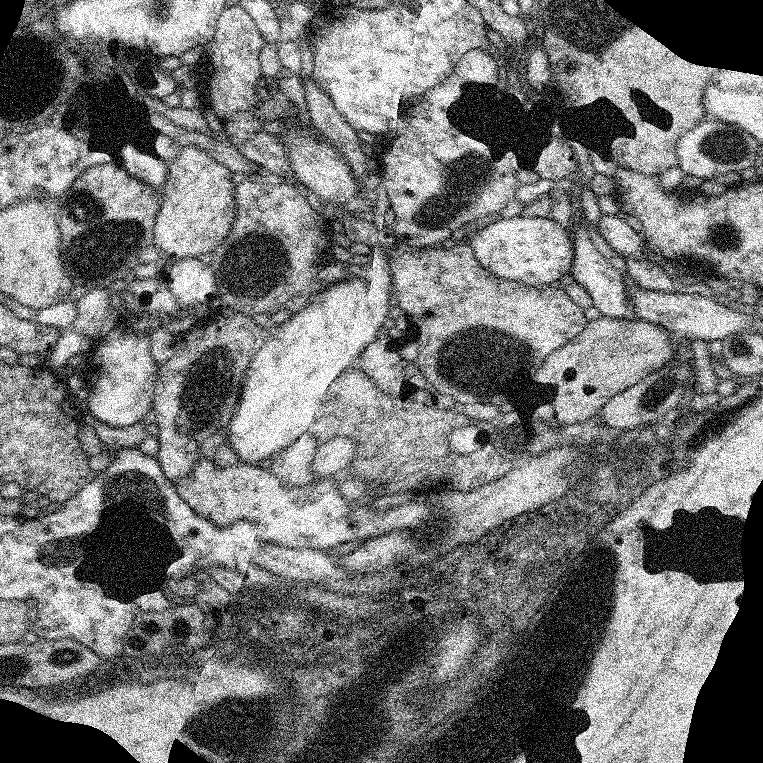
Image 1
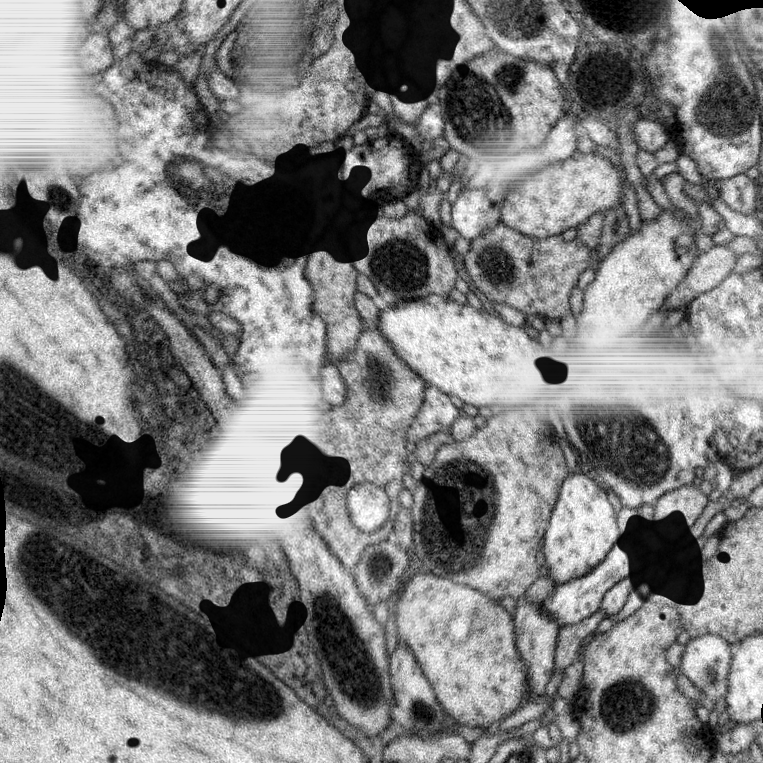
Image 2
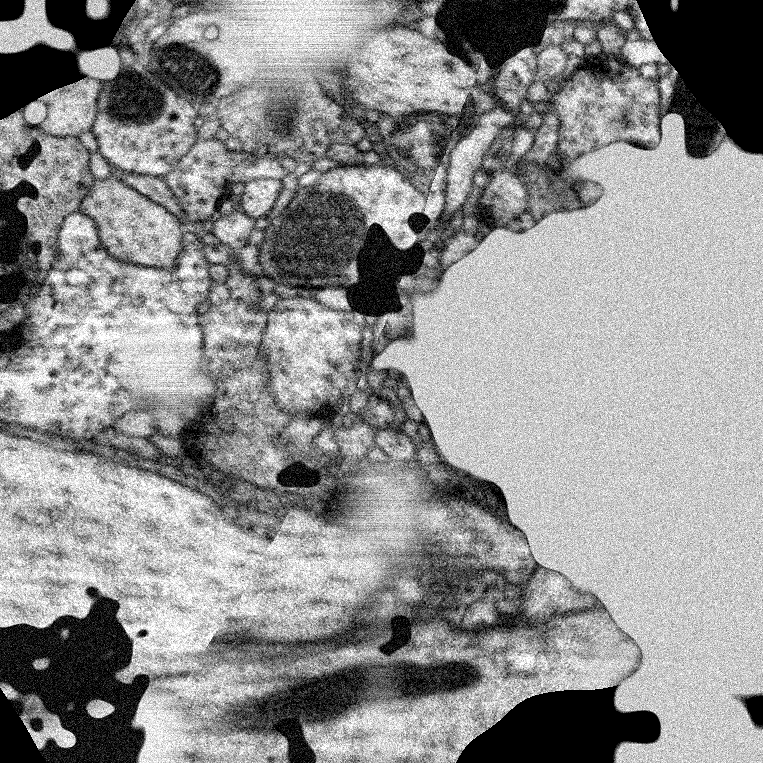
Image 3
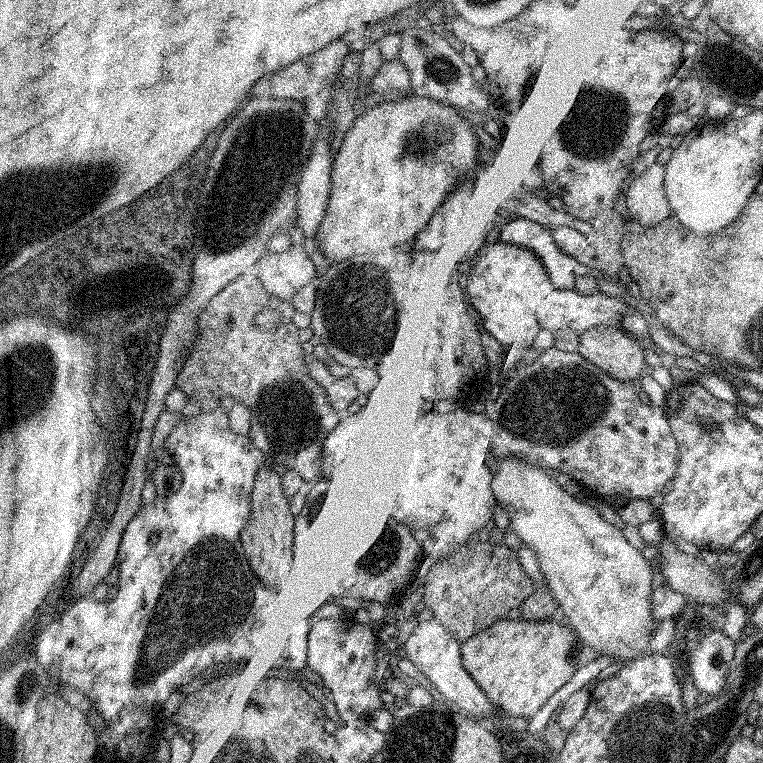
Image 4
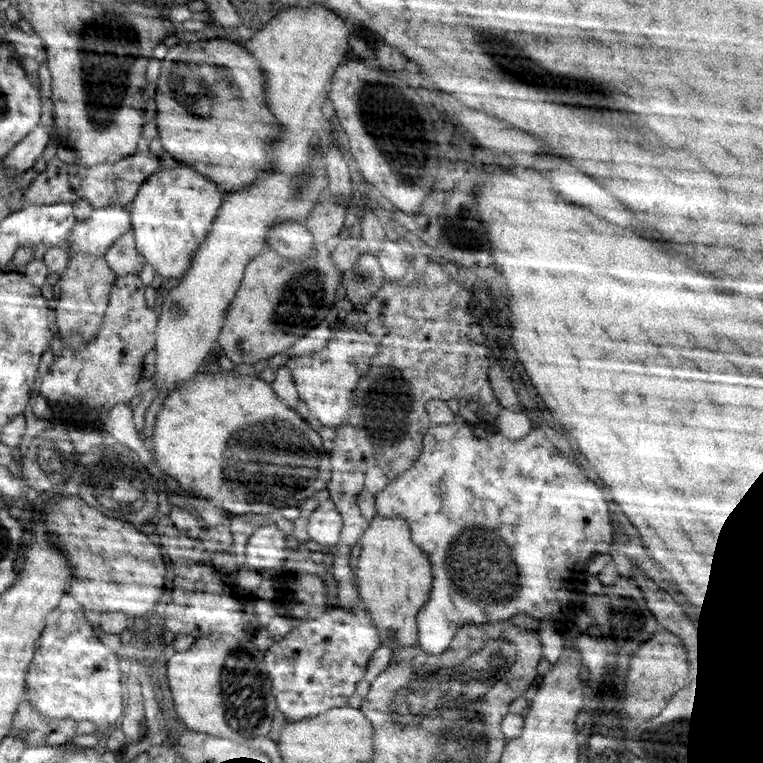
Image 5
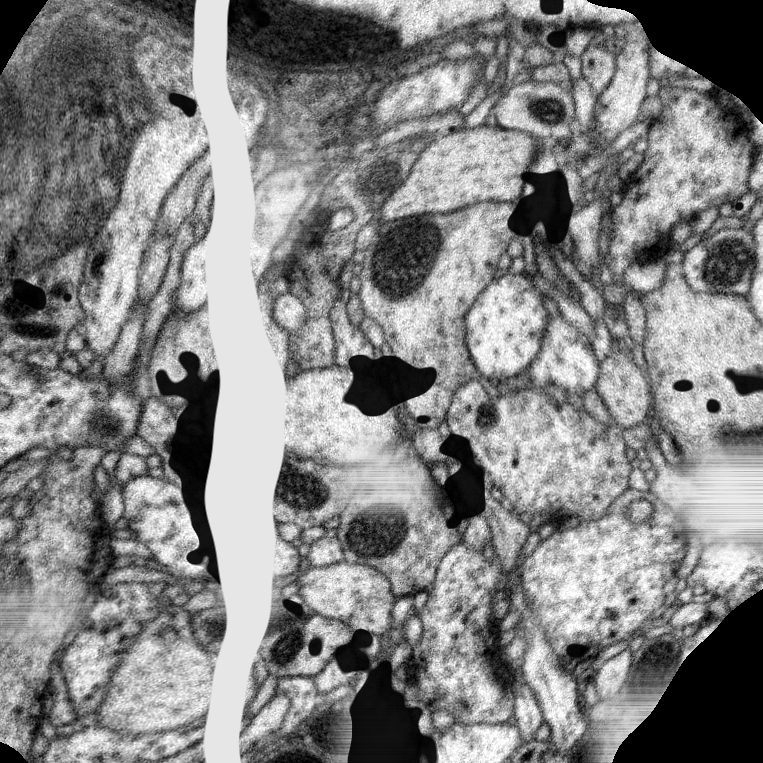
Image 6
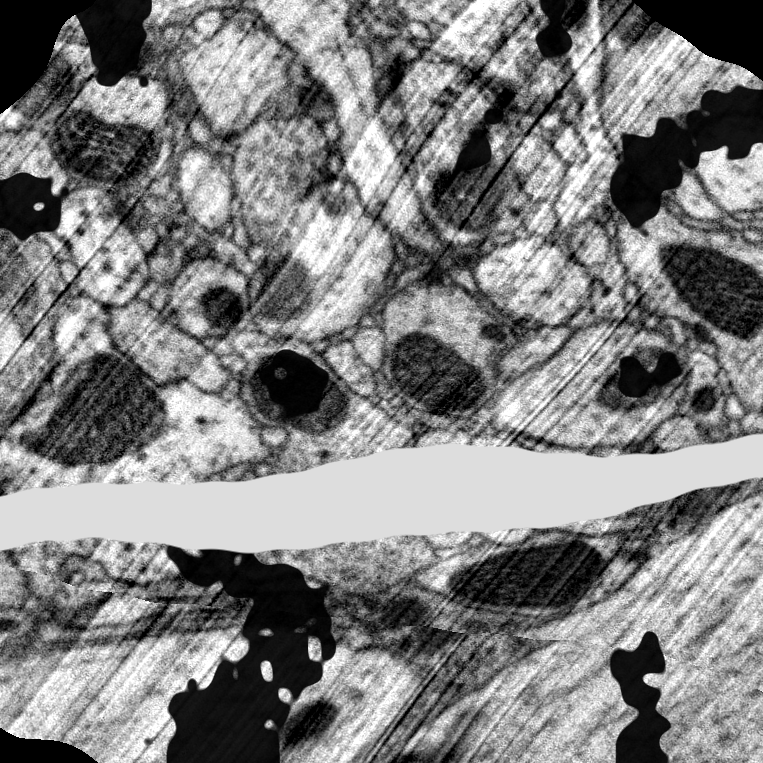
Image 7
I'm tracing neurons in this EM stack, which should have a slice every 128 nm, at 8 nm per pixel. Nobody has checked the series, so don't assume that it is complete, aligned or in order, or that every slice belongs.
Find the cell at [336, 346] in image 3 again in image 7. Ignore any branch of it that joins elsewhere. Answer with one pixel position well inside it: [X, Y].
[339, 356]

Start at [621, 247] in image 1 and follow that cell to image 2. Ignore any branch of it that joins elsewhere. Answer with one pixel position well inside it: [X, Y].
[614, 600]

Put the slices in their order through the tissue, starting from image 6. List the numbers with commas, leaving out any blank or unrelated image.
6, 1, 2, 4, 7, 5, 3

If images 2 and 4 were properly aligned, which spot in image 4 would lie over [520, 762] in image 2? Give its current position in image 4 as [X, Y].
[431, 67]

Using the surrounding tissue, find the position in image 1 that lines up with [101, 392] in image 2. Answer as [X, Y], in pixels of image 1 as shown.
[243, 664]

